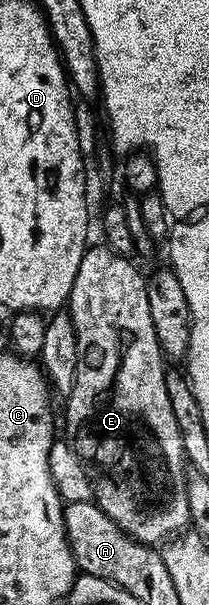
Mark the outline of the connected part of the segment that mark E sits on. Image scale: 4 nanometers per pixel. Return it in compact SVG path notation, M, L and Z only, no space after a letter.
M105 244L91 245L84 252L80 260L80 268L76 272L76 280L72 284L68 313L76 334L76 376L72 384L72 392L65 399L66 406L66 434L67 439L74 438L72 450L74 454L88 467L94 469L92 473L93 501L99 510L102 510L116 523L125 523L125 518L142 518L146 526L174 526L178 522L178 514L182 516L190 513L188 490L182 487L182 466L187 465L184 444L180 440L180 430L176 428L176 418L172 416L172 406L168 404L168 390L166 388L167 369L162 368L164 355L158 347L156 328L152 328L152 316L148 312L147 279L130 263L131 259L125 254L117 254Z

